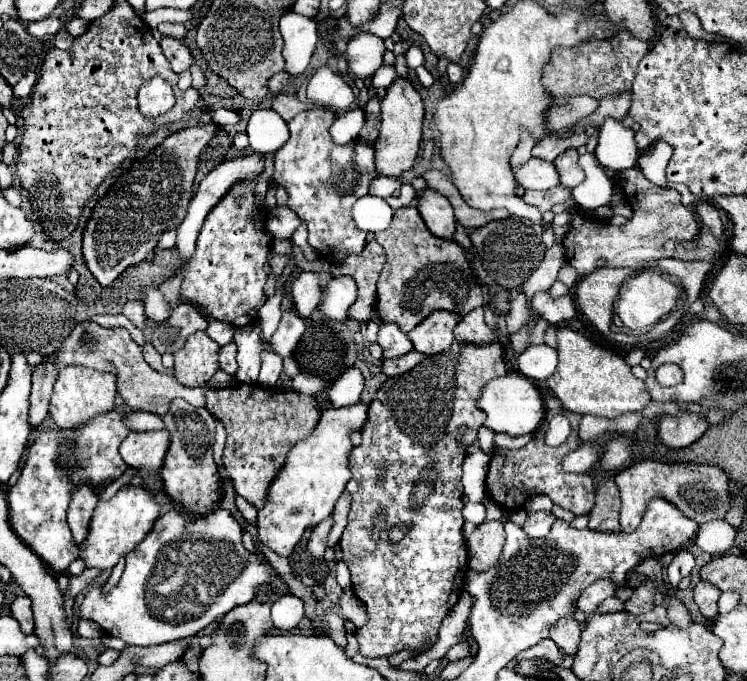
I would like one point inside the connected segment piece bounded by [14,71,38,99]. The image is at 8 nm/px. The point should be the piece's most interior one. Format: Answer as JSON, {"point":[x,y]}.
{"point":[26,84]}

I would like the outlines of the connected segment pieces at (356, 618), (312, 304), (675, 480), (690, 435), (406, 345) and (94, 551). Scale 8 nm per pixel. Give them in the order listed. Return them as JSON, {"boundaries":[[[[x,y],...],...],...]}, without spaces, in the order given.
{"boundaries":[[[[346,589],[344,595],[340,597],[340,611],[342,611],[342,615],[344,615],[348,621],[352,621],[356,627],[366,625],[366,621],[368,621],[366,607],[364,607],[364,603],[354,595],[352,589]]],[[[302,271],[294,283],[292,283],[292,299],[294,307],[302,317],[310,317],[312,311],[316,311],[316,305],[320,305],[322,299],[322,283],[316,273]]],[[[638,461],[632,467],[616,473],[616,485],[622,497],[622,511],[620,511],[620,525],[622,531],[632,533],[648,507],[648,503],[656,497],[670,501],[676,509],[682,511],[684,517],[696,521],[698,525],[708,521],[724,519],[728,513],[728,475],[712,465],[666,465],[658,461]]],[[[682,413],[680,417],[664,417],[658,425],[658,437],[666,447],[682,449],[700,439],[706,429],[708,423],[704,421],[704,417],[694,413]]],[[[384,323],[384,325],[380,325],[378,345],[384,349],[384,357],[386,359],[400,357],[400,355],[404,355],[404,353],[408,353],[408,351],[414,349],[414,345],[408,339],[408,335],[402,333],[396,323]]],[[[122,487],[110,501],[98,501],[98,507],[90,521],[88,537],[80,549],[80,559],[86,563],[86,567],[112,569],[120,557],[134,551],[136,545],[146,539],[158,517],[160,505],[150,491],[142,487]]]]}

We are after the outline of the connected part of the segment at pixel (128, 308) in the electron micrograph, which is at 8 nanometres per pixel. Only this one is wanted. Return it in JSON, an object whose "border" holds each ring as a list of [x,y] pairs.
{"border":[[[130,301],[124,305],[122,313],[138,327],[138,329],[144,329],[146,327],[146,317],[144,317],[144,309],[140,305],[140,301]]]}

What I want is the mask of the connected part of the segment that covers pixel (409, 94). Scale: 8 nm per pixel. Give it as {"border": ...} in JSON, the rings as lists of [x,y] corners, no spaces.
{"border":[[[408,79],[394,81],[388,87],[386,97],[382,99],[382,127],[378,139],[374,141],[376,177],[398,177],[402,171],[414,165],[422,139],[422,119],[424,119],[424,105],[418,91],[412,87]]]}

